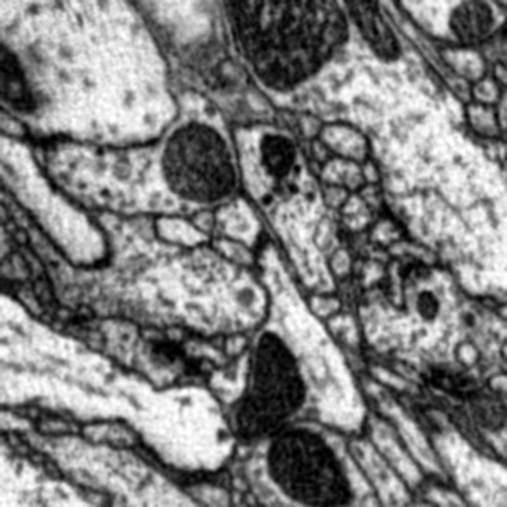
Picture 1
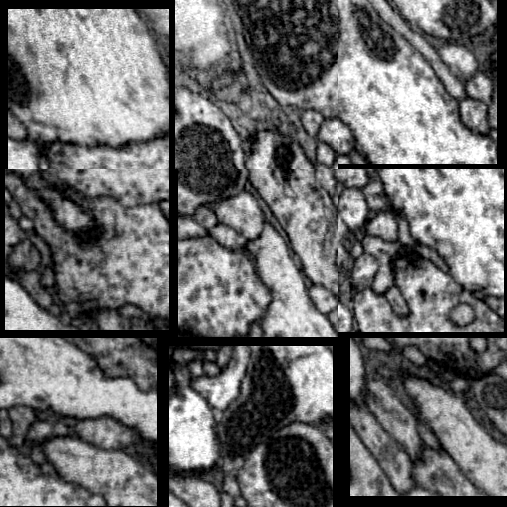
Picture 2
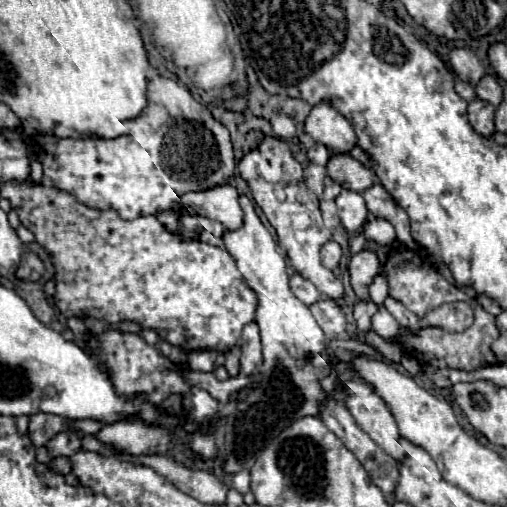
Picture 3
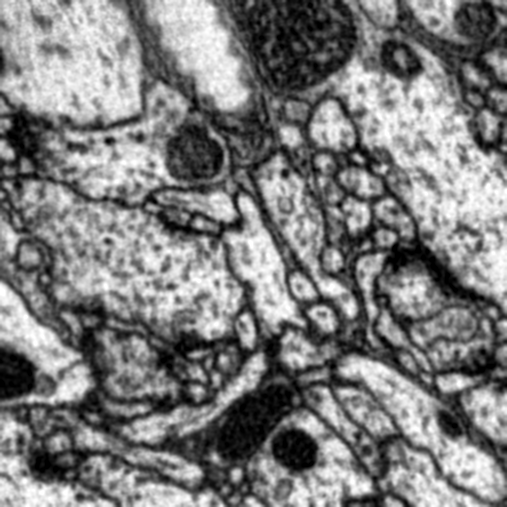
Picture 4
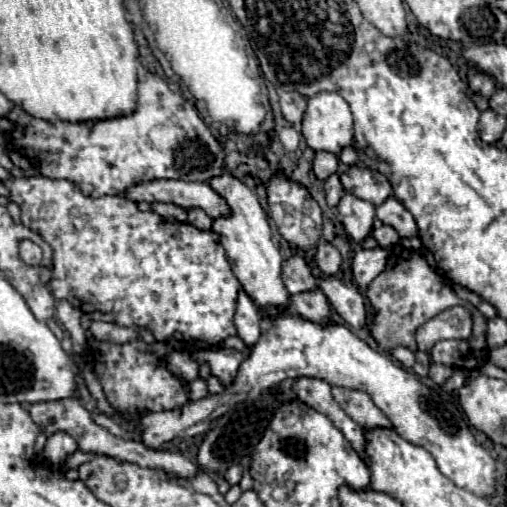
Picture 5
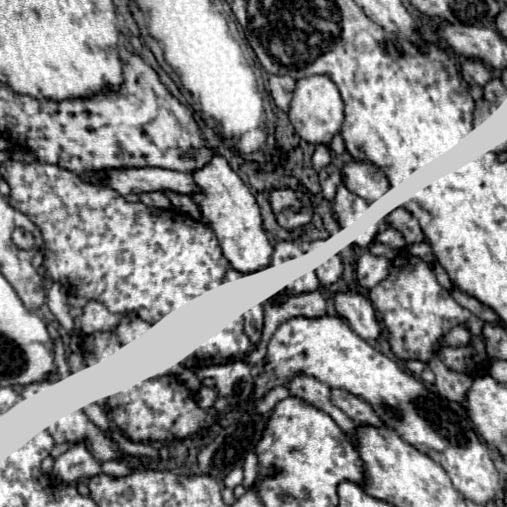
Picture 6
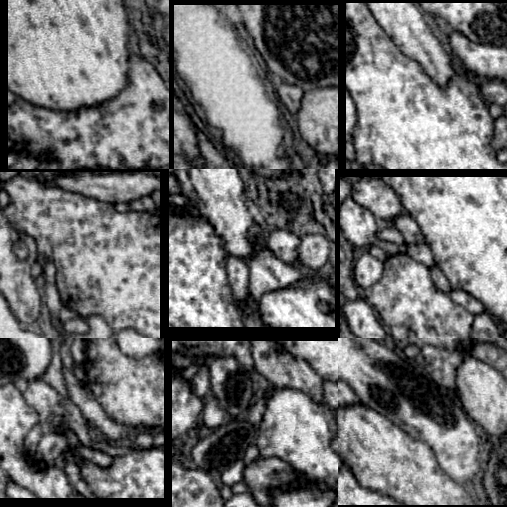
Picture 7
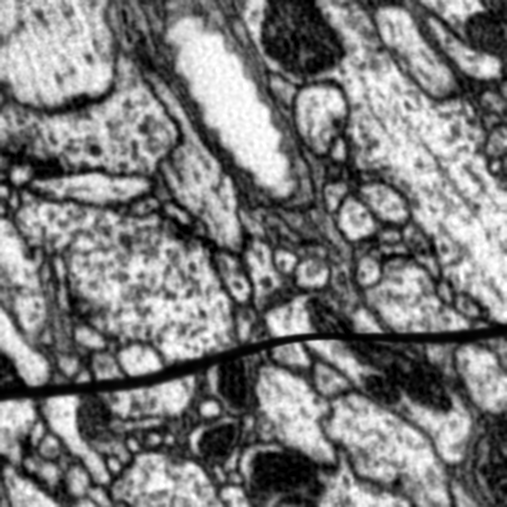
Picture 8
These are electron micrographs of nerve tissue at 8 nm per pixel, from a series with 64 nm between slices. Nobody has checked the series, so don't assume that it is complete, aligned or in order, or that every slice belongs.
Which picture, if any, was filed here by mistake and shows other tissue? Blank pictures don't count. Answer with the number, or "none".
none

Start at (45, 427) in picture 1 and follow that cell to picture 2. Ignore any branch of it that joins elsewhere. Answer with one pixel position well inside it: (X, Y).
(43, 431)

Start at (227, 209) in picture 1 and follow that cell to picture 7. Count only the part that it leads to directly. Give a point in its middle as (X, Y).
(109, 188)

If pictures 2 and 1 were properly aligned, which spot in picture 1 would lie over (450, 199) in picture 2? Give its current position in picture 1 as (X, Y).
(453, 205)

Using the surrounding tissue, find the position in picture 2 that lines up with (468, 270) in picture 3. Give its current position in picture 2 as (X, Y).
(470, 270)

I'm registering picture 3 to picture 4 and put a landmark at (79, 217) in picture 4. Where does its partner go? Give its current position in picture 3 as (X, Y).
(84, 223)

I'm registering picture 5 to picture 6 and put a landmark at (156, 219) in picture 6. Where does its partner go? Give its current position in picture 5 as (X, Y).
(162, 228)

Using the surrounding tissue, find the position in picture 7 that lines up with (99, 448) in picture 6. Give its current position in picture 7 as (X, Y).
(84, 425)

